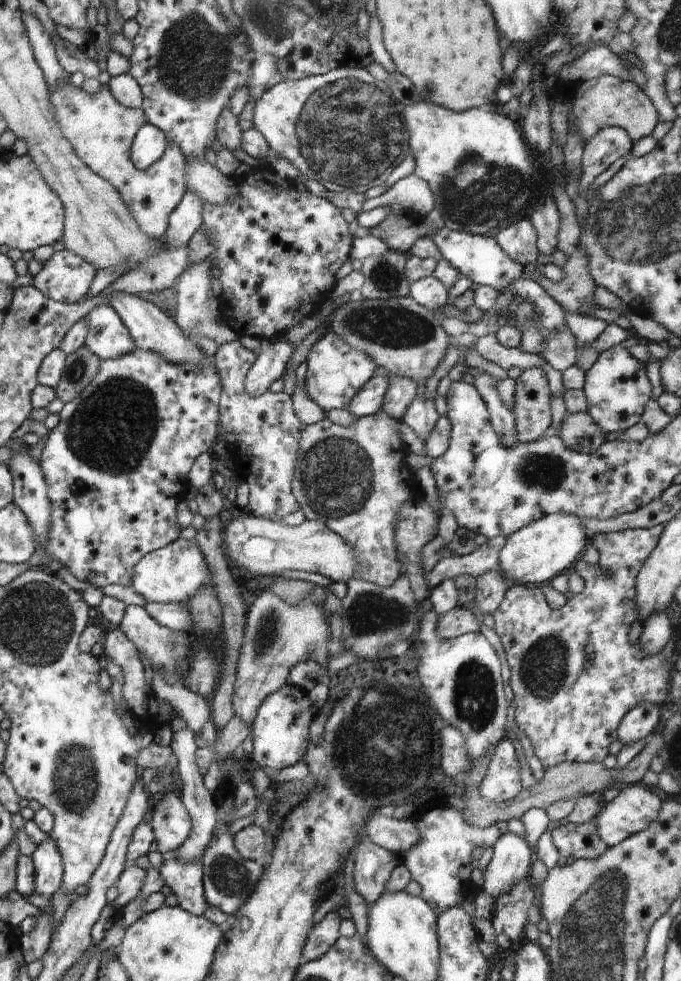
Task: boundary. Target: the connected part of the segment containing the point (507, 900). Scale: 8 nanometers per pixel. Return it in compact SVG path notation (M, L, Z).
M530 877L526 878L524 882L514 885L510 892L500 895L495 899L495 909L489 915L489 919L494 927L496 933L496 944L504 950L516 951L525 941L524 927L528 922L527 910L533 905L535 900L532 889L532 882Z

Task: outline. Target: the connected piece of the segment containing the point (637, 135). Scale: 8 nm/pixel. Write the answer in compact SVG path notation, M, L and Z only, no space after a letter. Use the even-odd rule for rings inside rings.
M612 74L596 78L591 90L586 91L584 97L576 98L574 103L569 111L568 130L573 125L584 144L604 127L622 127L632 142L636 142L650 136L659 121L657 110L645 92L634 81L623 81Z

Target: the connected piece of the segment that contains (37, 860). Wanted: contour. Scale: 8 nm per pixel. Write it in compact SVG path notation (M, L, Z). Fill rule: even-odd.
M48 837L37 844L31 857L36 868L35 892L50 899L52 894L60 888L60 882L62 882L62 861L64 858L61 856L61 849L57 847L57 841Z

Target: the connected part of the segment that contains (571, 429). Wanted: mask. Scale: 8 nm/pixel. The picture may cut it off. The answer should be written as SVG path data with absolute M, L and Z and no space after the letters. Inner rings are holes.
M568 413L563 420L559 437L570 449L579 453L594 453L597 448L606 442L605 434L586 413Z

